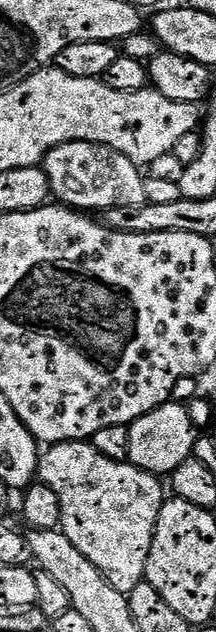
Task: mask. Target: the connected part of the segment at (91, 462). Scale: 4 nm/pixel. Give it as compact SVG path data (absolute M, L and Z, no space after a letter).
M66 441L48 445L39 455L38 480L57 491L61 499L63 533L105 575L117 591L131 593L137 583L145 580L149 547L161 507L165 500L165 485L158 476L127 461L105 459L90 441Z

